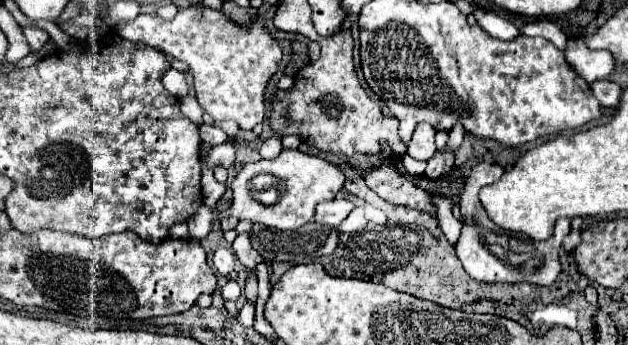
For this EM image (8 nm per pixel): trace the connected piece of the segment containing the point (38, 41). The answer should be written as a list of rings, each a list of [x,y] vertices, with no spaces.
[[[30,26],[30,28],[24,28],[24,36],[32,48],[32,52],[40,50],[46,42],[48,42],[48,32],[42,30],[42,28],[36,28],[36,26]]]

